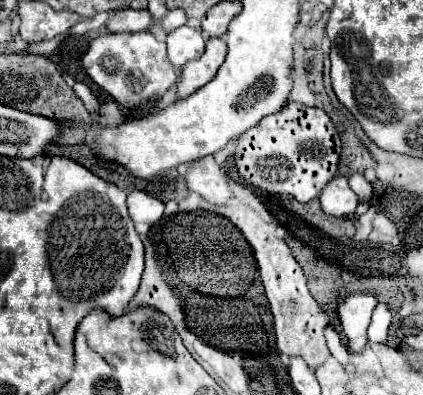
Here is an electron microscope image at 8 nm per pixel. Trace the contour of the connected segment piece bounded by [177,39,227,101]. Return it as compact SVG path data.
M209 39L205 53L195 59L189 61L181 67L181 75L177 81L177 101L185 99L187 95L193 95L199 87L207 85L219 71L219 67L223 65L227 55L227 45L223 39Z

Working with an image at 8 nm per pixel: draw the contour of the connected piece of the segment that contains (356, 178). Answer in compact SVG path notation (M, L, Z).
M357 173L352 175L348 178L348 183L360 202L370 201L373 196L373 187L363 175Z

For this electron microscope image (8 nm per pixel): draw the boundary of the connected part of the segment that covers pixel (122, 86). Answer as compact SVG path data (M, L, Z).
M153 33L99 35L91 41L89 51L83 57L83 67L87 75L115 101L131 109L163 97L165 91L177 81L177 71L165 55L165 43L157 41Z

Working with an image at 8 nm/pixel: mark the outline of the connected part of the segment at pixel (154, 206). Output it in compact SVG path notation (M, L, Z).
M135 191L133 195L129 195L127 207L133 223L155 225L163 217L163 203L145 191Z

